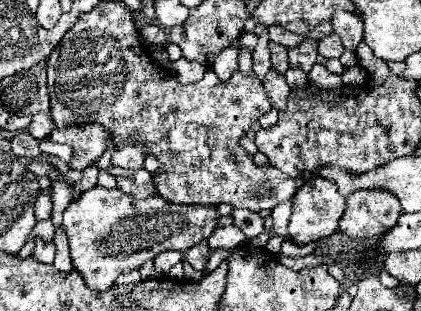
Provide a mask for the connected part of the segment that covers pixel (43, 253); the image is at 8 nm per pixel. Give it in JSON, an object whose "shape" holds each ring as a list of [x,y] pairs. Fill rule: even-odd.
{"shape":[[[35,240],[33,256],[43,264],[51,264],[53,258],[55,258],[55,244],[53,242],[43,242],[43,240]]]}

